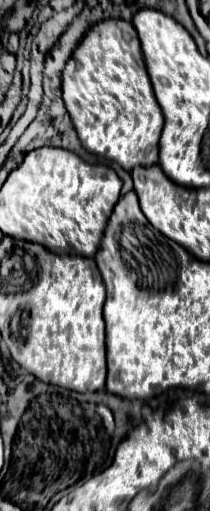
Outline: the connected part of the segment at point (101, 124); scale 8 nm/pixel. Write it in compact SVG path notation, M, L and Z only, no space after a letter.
M109 18L109 20L101 20L99 24L91 26L85 32L83 40L75 46L73 56L67 60L61 80L63 80L61 88L63 88L63 100L67 106L67 112L73 120L73 126L85 150L117 162L127 172L133 170L135 166L157 164L159 136L161 136L165 118L153 94L153 86L151 86L149 74L145 68L141 44L139 44L137 32L131 22Z

